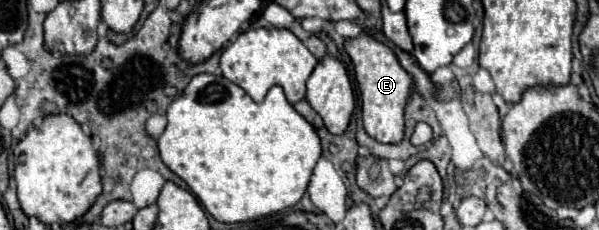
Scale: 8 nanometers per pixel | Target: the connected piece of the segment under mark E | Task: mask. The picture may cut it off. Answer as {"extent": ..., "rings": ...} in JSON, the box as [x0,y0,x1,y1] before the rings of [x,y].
{"extent":[344,35,412,143],"rings":[[[370,35],[344,41],[344,51],[354,65],[354,77],[362,95],[362,119],[370,137],[380,143],[400,143],[404,137],[404,105],[410,97],[412,77],[400,67],[396,55]]]}

